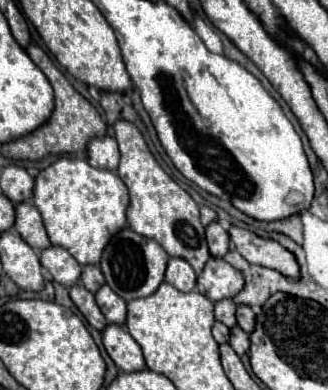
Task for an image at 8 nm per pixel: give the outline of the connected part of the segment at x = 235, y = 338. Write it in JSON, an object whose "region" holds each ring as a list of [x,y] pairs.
{"region":[[[238,325],[230,329],[230,341],[228,341],[228,343],[232,345],[232,349],[234,349],[238,355],[244,355],[244,353],[248,351],[248,347],[250,347],[248,333],[244,333]]]}

